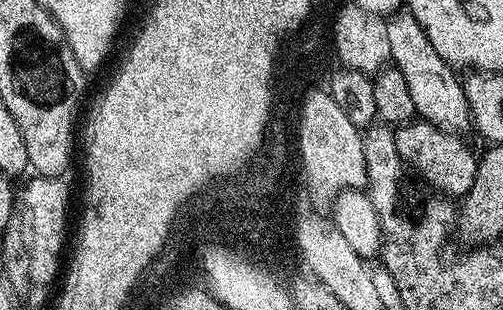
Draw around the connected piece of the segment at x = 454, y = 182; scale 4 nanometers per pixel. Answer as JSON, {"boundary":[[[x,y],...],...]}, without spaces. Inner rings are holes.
{"boundary":[[[422,119],[411,120],[395,129],[395,142],[400,159],[410,168],[412,165],[432,185],[432,190],[451,199],[464,198],[477,175],[477,153],[463,140],[462,136],[441,131],[433,123]]]}

